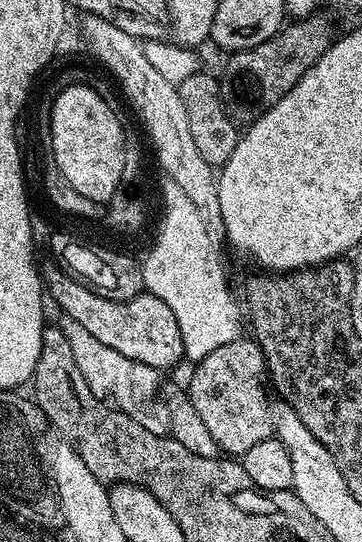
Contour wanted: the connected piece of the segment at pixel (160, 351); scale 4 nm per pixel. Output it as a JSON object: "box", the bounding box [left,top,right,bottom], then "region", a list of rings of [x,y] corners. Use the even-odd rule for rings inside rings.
{"box":[42,267,185,371],"region":[[[58,267],[51,268],[45,268],[42,273],[47,296],[56,300],[64,317],[74,319],[74,323],[90,331],[98,343],[106,343],[106,347],[126,355],[126,359],[146,363],[161,371],[167,371],[171,365],[185,360],[184,339],[178,319],[174,317],[174,311],[162,303],[162,299],[144,291],[128,301],[111,301],[102,295],[94,295],[94,291],[86,291],[82,283],[67,277]]]}

